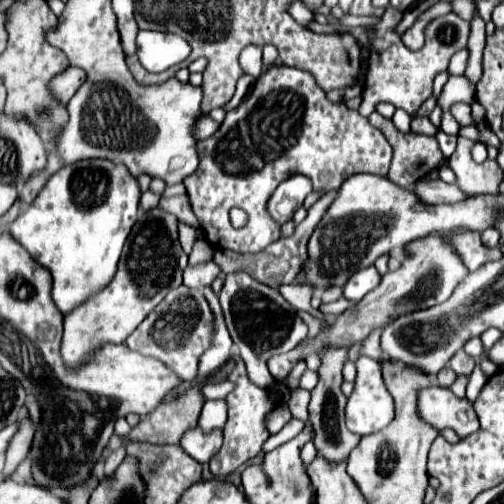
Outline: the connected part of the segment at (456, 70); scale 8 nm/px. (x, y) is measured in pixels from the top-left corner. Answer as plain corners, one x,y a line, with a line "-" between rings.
463,49
463,51
457,51
449,63
449,73
451,75
461,75
465,73
465,67
467,67
467,61
469,61
469,51

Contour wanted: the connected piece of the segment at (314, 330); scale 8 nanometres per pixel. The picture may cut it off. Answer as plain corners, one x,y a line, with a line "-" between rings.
305,311
298,312
298,315
304,320
304,322
309,327
307,338
308,339
315,338
321,330
321,327
322,327
321,320
316,317
313,317
311,314

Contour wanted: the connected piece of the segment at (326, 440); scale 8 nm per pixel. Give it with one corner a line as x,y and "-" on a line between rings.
327,347
321,353
321,367
319,367
319,383
315,385
315,389
311,391
311,401
309,401
309,421
315,429
315,437
313,443
317,447
317,453
323,455
325,459
341,461
345,457
349,457
351,449
359,443
359,435
351,433
345,427
345,403
347,397
341,391
341,383
343,383
343,363
347,361
347,349
345,347

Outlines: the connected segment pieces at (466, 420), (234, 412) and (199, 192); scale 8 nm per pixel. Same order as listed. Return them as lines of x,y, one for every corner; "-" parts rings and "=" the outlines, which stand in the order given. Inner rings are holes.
437,385
419,391
417,411
425,423
439,431
451,427
459,439
465,439
479,429
479,419
473,405
467,399
455,397
449,389
=
235,355
233,361
235,361
235,367
227,373
227,381
235,383
235,389
225,397
229,419
223,429
223,447
219,449
215,459
209,461
211,473
221,479
225,479
229,473
233,473
237,467
241,467
245,461
253,459
261,451
261,445
269,437
269,431
265,427
265,417
271,409
277,407
277,401
271,397
271,393
267,389
251,383
251,379
247,377
247,371
243,367
243,359
239,359
239,355
=
279,65
267,69
255,81
251,95
237,109
225,115
225,121
211,137
199,143
199,167
183,181
183,185
189,195
189,205
209,243
237,253
255,253
279,239
279,227
265,211
265,203
281,181
289,179
291,175
305,175
315,183
315,191
335,191
349,175
355,173
373,173
385,177
389,163
391,145
377,127
373,127
357,111
347,109
345,103
331,103
309,71
-
231,207
239,207
249,215
245,227
235,229
231,225

